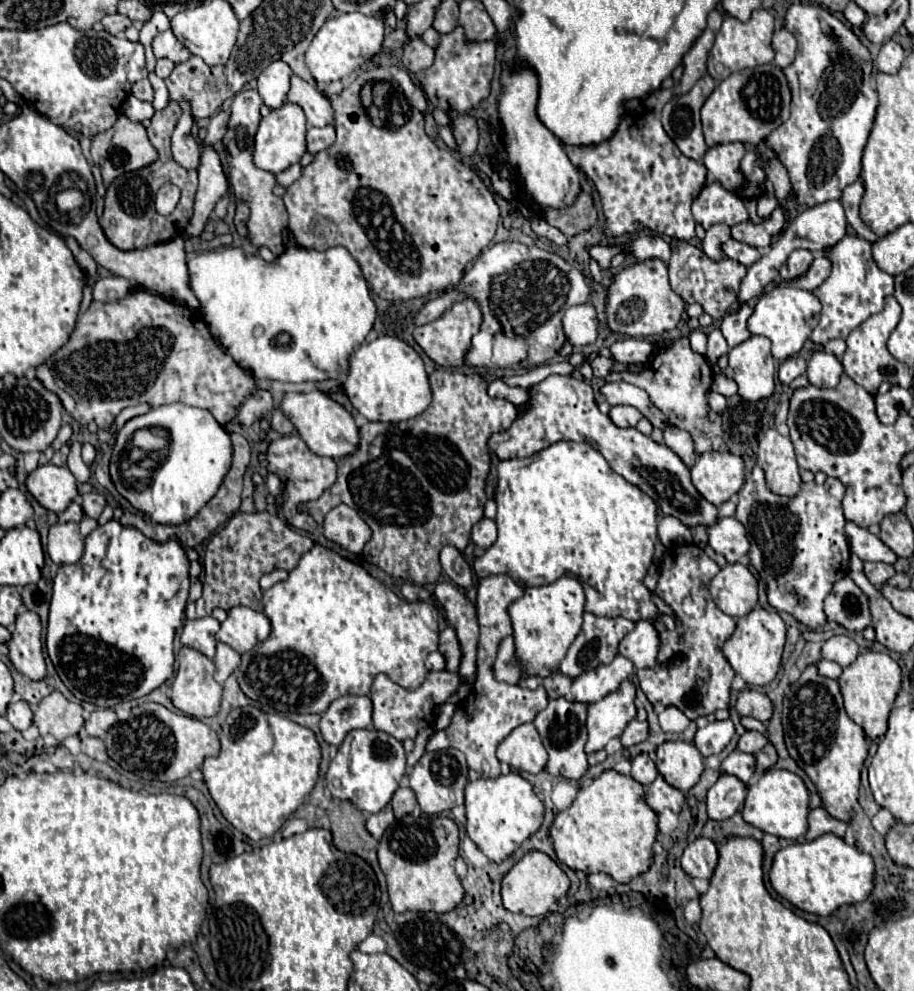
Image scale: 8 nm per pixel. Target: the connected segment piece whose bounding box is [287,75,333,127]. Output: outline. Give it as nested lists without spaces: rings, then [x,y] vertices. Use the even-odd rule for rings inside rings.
[[[291,75],[291,89],[289,89],[289,101],[299,105],[305,115],[309,125],[315,127],[325,127],[333,121],[333,109],[327,97],[323,97],[313,85],[303,81],[297,75]]]

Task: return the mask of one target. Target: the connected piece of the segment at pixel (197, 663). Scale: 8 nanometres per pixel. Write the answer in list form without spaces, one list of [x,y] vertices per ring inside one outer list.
[[[181,647],[177,657],[179,657],[179,669],[177,669],[177,675],[175,675],[175,681],[171,687],[173,689],[173,693],[171,693],[173,705],[179,711],[183,711],[185,715],[199,717],[199,719],[217,715],[221,697],[223,697],[223,687],[213,679],[213,671],[215,671],[213,661],[191,647]]]

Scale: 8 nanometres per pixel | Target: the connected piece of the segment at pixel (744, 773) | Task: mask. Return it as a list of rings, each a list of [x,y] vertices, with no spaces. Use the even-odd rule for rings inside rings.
[[[733,751],[729,753],[729,757],[723,761],[721,765],[723,773],[731,773],[735,777],[739,777],[743,783],[747,783],[751,779],[751,775],[755,773],[755,755],[751,753],[743,753],[743,751]]]

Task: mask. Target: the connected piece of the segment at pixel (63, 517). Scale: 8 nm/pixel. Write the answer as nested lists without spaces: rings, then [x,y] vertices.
[[[79,501],[71,503],[71,507],[67,507],[67,511],[59,513],[59,523],[67,523],[67,521],[75,521],[79,523],[83,519],[83,509],[79,505]]]

